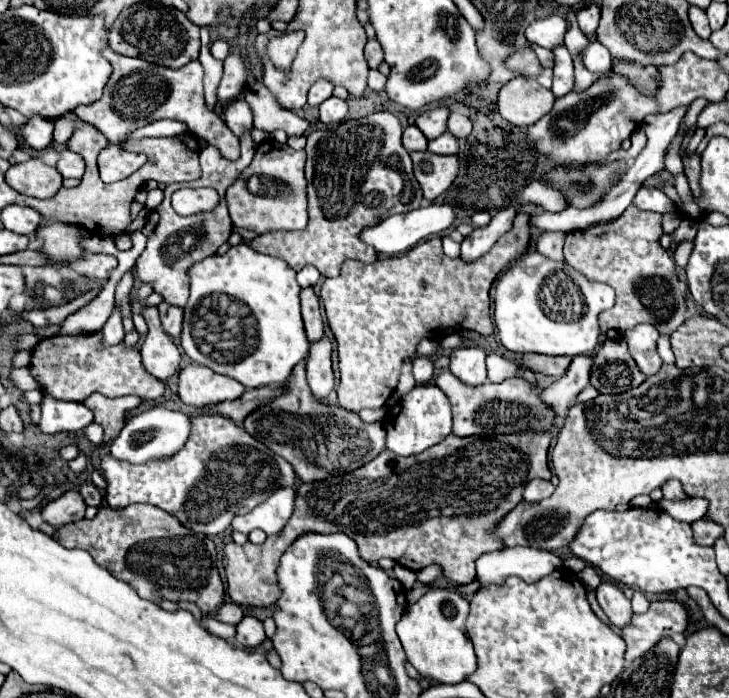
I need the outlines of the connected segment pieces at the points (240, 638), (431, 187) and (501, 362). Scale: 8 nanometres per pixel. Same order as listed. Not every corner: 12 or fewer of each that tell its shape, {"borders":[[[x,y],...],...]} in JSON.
{"borders":[[[245,616],[237,624],[239,646],[259,646],[265,640],[263,624]],[[411,152],[413,172],[431,202],[459,170],[457,156]],[[487,356],[491,382],[517,376],[535,384],[535,374],[499,356]]]}

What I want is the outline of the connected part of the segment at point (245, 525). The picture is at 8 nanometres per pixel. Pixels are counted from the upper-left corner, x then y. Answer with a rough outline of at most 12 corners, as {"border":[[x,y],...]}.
{"border":[[281,488],[255,512],[235,516],[243,534],[259,528],[273,536],[295,510],[295,490]]}

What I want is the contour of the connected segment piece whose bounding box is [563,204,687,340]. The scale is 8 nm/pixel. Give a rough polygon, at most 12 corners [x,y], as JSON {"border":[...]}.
{"border":[[633,204],[567,234],[567,264],[609,284],[601,340],[685,322],[683,286],[659,244],[661,214]]}

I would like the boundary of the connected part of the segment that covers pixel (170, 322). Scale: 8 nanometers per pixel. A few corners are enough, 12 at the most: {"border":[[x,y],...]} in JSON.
{"border":[[161,302],[157,306],[163,330],[181,336],[183,310]]}

